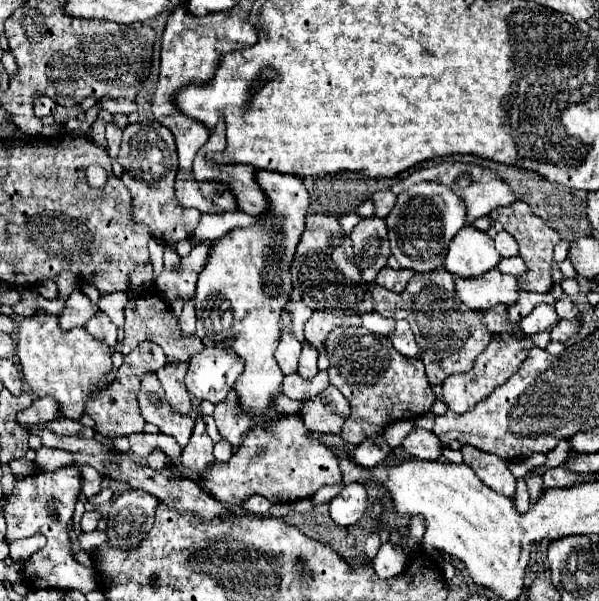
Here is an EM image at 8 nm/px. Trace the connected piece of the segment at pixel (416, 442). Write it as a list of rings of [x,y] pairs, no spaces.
[[[414,427],[402,441],[400,445],[410,457],[414,459],[422,459],[422,461],[438,461],[442,455],[442,443],[440,439],[426,431],[426,429],[418,429]]]

